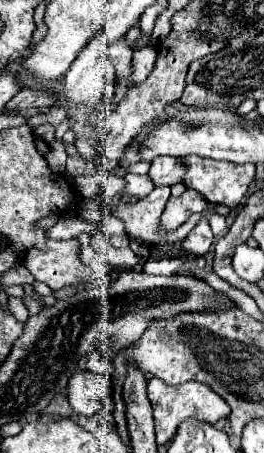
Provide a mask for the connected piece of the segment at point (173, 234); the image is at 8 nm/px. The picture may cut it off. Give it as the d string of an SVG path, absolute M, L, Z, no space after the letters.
M155 187L145 199L141 199L141 201L137 201L137 203L117 203L117 205L113 205L113 207L105 207L105 215L109 215L109 217L117 217L117 219L121 219L123 223L125 223L125 231L127 231L127 235L131 237L131 239L137 239L137 241L143 241L145 245L153 245L153 247L157 247L157 245L175 245L175 243L181 243L181 239L185 239L185 235L201 221L201 219L207 219L209 221L209 227L211 227L211 231L213 231L213 235L215 237L219 237L223 231L225 231L225 227L227 227L227 223L225 223L225 217L221 217L221 215L217 215L217 213L213 213L213 211L201 211L201 213L197 213L197 215L191 215L191 219L187 221L187 223L183 223L183 227L177 227L177 229L173 229L173 231L163 231L161 229L161 213L163 213L163 209L165 209L165 203L167 203L167 199L171 197L171 189L169 187Z

